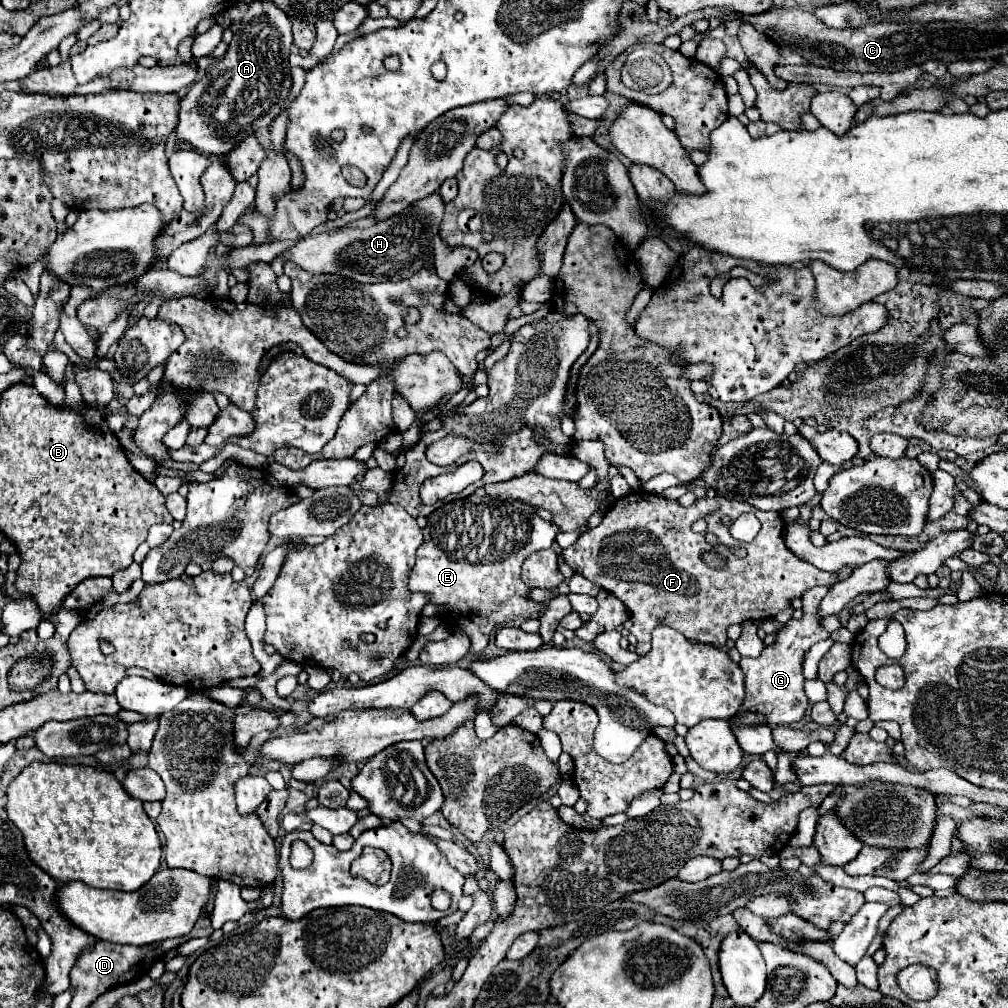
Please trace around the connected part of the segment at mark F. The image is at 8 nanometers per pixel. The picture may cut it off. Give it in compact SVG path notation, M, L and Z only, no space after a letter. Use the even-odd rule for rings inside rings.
M639 490L623 498L617 498L609 506L609 510L603 516L603 522L597 528L583 532L573 546L563 550L563 560L573 568L573 572L585 576L593 584L615 594L629 608L631 620L633 620L631 634L637 638L635 648L639 656L645 656L649 652L651 632L659 624L679 630L687 640L695 640L701 644L713 644L721 648L727 642L727 628L731 624L773 618L777 612L791 608L791 600L801 598L805 590L815 588L815 586L831 588L835 582L839 582L839 574L819 570L813 564L797 558L783 542L783 528L785 528L785 520L777 512L761 512L747 502L737 502L737 500L727 500L723 496L715 496L715 498L701 498L693 506L683 508L675 500L667 500L663 496L655 496L655 494ZM743 512L751 512L761 520L761 532L751 544L745 544L747 556L739 558L731 554L729 550L717 550L727 558L727 566L723 570L709 568L701 560L701 554L715 546L709 546L705 534L693 534L691 524L705 518L709 524L709 532L717 540L721 540L723 530L729 530L729 526L721 526L719 520L723 516L729 516L735 520Z

